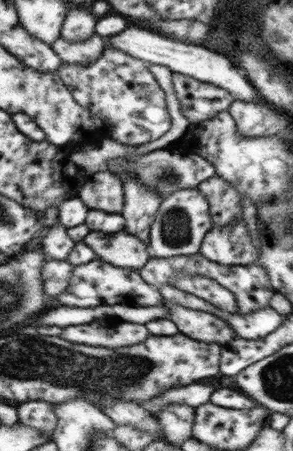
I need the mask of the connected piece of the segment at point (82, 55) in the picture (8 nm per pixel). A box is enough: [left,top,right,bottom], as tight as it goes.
[51,33,105,67]

